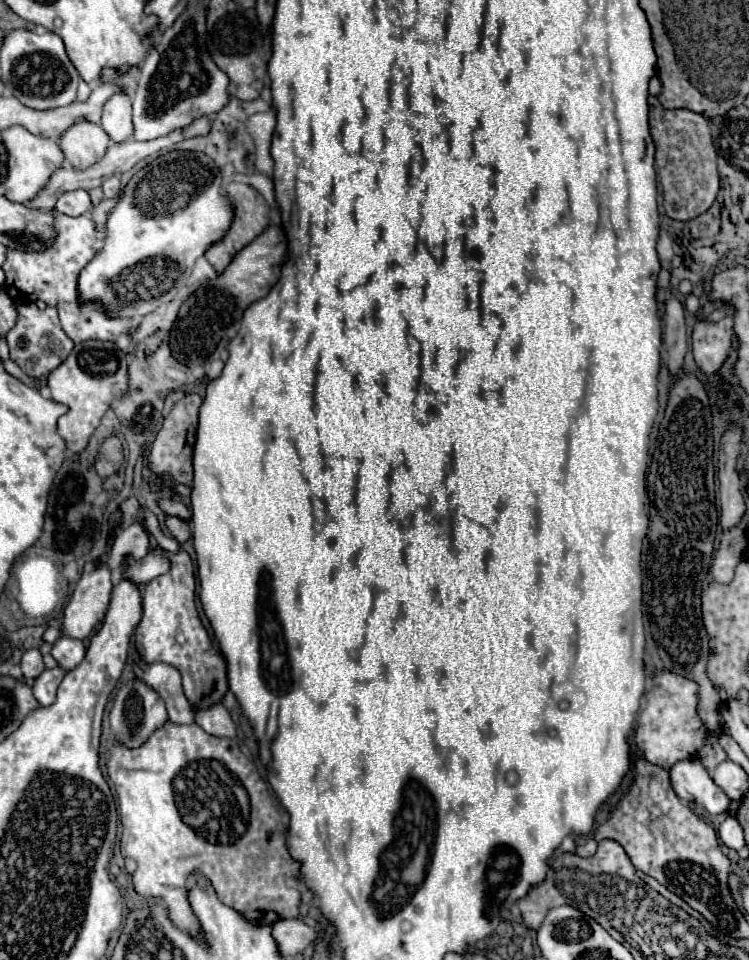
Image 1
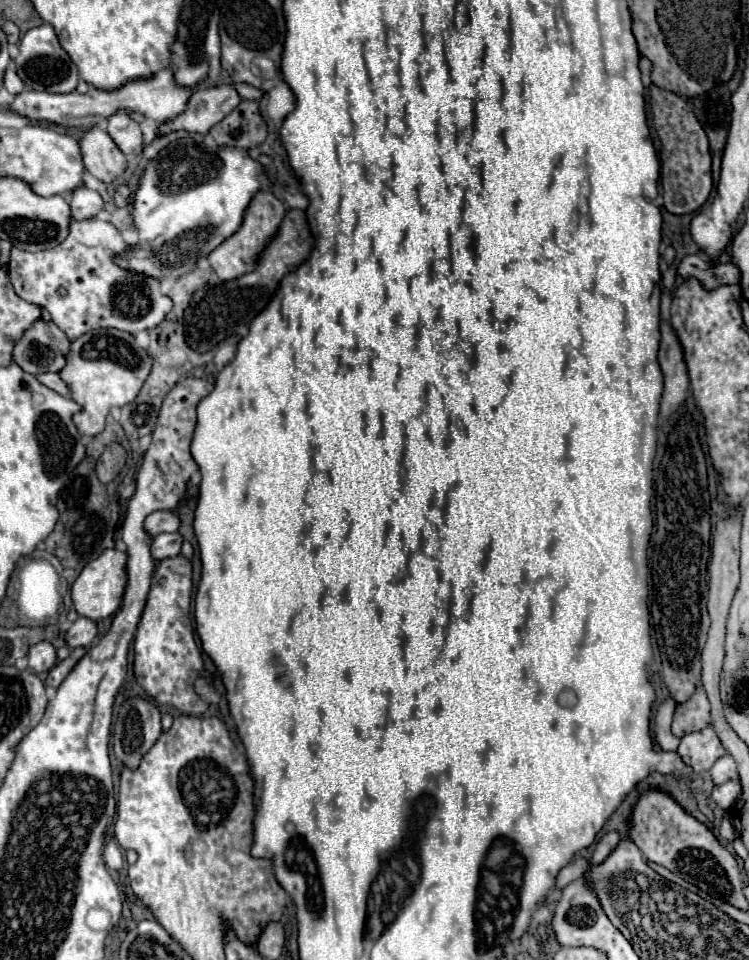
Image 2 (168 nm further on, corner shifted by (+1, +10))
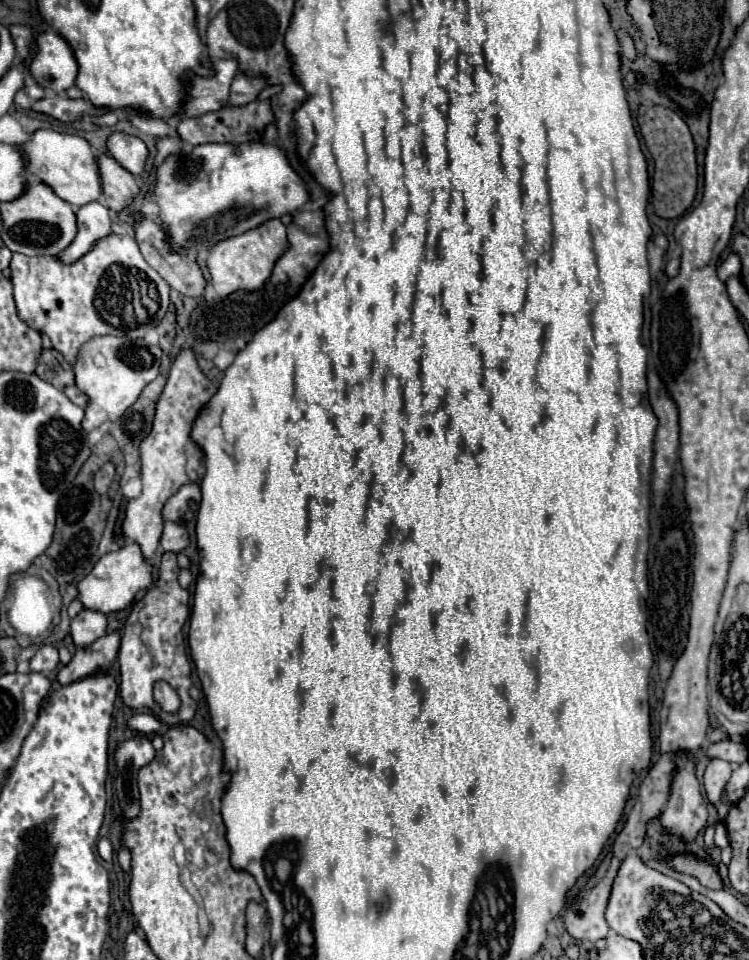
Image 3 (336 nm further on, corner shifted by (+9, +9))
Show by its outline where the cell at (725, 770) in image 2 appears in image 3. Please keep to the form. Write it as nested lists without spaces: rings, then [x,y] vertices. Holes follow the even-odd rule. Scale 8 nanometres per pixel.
[[[715,758],[715,760],[711,760],[711,762],[707,764],[705,776],[703,776],[703,786],[705,786],[707,798],[715,804],[715,808],[717,808],[721,820],[727,816],[727,810],[729,810],[729,806],[731,806],[731,804],[719,802],[719,796],[721,796],[721,792],[723,792],[725,782],[727,782],[729,776],[731,776],[731,772],[733,772],[733,768],[731,768],[729,762]]]

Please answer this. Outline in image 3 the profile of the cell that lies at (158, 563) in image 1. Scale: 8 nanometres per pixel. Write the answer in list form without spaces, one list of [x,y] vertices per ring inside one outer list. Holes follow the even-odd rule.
[[[165,522],[163,524],[163,534],[161,534],[161,548],[165,552],[175,552],[179,554],[185,546],[189,544],[189,534],[183,526],[173,524],[173,522]]]

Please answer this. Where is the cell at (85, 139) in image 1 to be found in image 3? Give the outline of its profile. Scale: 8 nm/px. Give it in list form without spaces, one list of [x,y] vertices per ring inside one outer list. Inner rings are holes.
[[[99,154],[97,164],[99,164],[99,176],[101,176],[101,192],[107,208],[111,212],[123,210],[131,202],[131,198],[139,192],[133,174],[127,172],[109,154]]]

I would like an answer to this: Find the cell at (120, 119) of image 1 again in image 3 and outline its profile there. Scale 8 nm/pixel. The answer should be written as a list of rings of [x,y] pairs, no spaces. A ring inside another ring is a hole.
[[[113,132],[107,138],[107,150],[131,174],[139,176],[143,172],[147,160],[147,146],[141,138],[125,132]]]

